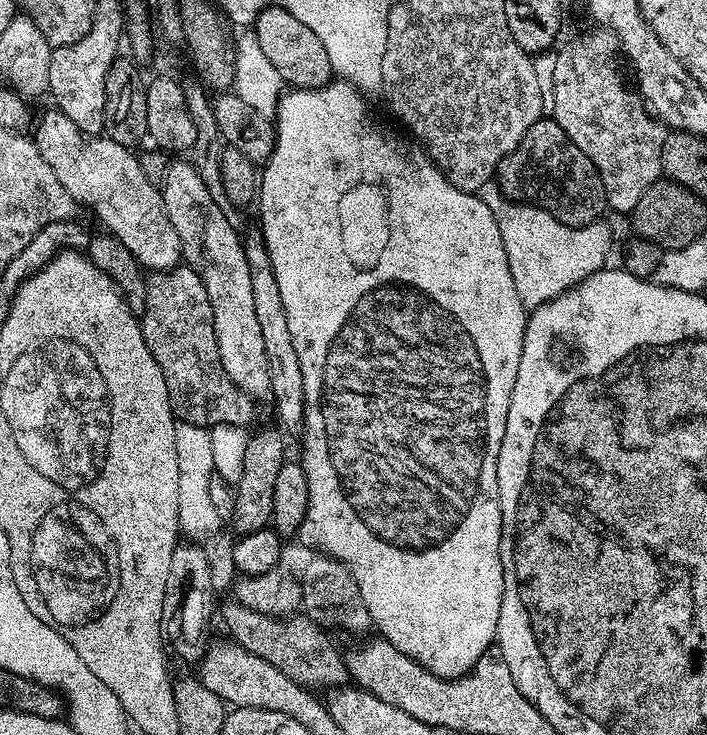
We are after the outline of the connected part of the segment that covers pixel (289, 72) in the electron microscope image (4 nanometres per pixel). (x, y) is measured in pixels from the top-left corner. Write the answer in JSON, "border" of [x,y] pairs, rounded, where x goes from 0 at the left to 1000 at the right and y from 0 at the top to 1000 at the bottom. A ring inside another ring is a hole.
{"border":[[[373,11],[362,22],[359,48],[371,63],[371,73],[382,79],[388,95],[402,109],[403,116],[413,120],[453,120],[471,107],[467,90],[467,73],[461,73],[461,63],[444,48],[444,41],[433,35],[433,30],[421,30],[416,19],[397,11]]]}

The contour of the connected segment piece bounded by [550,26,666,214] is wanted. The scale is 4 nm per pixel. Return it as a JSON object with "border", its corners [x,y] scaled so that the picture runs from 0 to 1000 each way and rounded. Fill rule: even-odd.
{"border":[[[837,35],[833,44],[822,46],[816,54],[809,54],[799,63],[793,71],[785,72],[786,88],[784,90],[784,133],[778,143],[779,156],[784,159],[789,171],[795,171],[795,177],[801,177],[801,182],[812,193],[812,199],[818,199],[818,204],[823,204],[823,210],[829,210],[829,215],[835,215],[835,220],[840,220],[840,226],[846,231],[846,237],[851,242],[851,253],[857,259],[857,269],[860,271],[860,283],[864,287],[883,288],[893,291],[897,280],[902,280],[902,269],[908,269],[908,264],[914,264],[914,259],[926,246],[935,244],[936,239],[936,193],[942,184],[942,171],[935,163],[928,162],[922,156],[915,141],[911,140],[911,132],[905,129],[898,118],[888,120],[888,114],[883,110],[883,103],[877,99],[877,87],[871,80],[878,80],[877,54],[861,38],[850,38]]]}

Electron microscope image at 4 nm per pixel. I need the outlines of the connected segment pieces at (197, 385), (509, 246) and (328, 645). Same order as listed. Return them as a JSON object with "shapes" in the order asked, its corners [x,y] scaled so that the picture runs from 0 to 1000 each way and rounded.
{"shapes":[[[[250,362],[242,370],[214,371],[208,384],[211,395],[207,400],[207,422],[197,431],[198,448],[207,460],[207,471],[212,471],[212,482],[218,482],[218,493],[229,498],[229,514],[235,514],[240,552],[250,573],[262,571],[293,584],[310,577],[355,578],[355,571],[362,566],[364,546],[344,533],[314,498],[303,454],[303,433],[291,416],[286,378],[280,378],[273,365]]],[[[700,244],[687,246],[676,265],[682,275],[687,275],[693,291],[699,291],[699,302],[704,302],[716,356],[721,356],[727,390],[733,393],[733,405],[738,405],[743,422],[778,411],[861,358],[866,310],[859,305],[859,298],[850,297],[822,310],[808,310],[789,302],[789,297],[784,297],[771,283],[720,272]]],[[[324,819],[317,827],[321,864],[365,895],[376,895],[382,906],[393,906],[405,922],[421,928],[429,936],[468,939],[494,929],[492,906],[484,887],[475,883],[465,861],[433,835],[414,835],[400,841],[372,838],[348,824]]]]}

